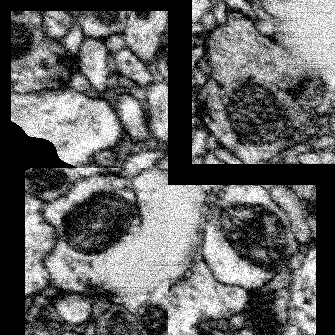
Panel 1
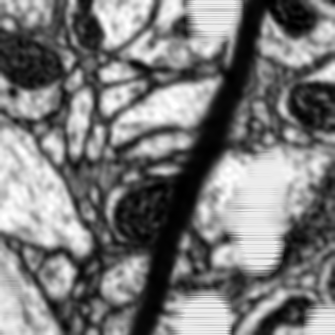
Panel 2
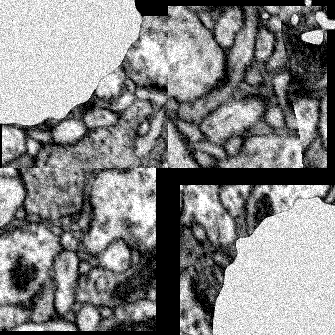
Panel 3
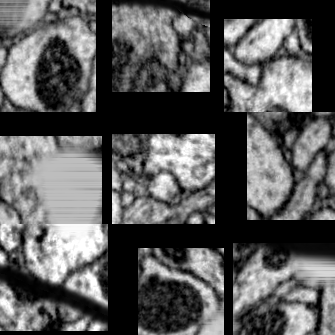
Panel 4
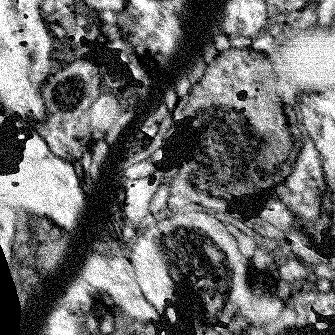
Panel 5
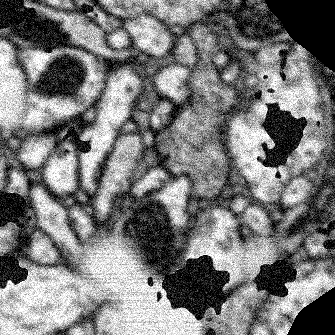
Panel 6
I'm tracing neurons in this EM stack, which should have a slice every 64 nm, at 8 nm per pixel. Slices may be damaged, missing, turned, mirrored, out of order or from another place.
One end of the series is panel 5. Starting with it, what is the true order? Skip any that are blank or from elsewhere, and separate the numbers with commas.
5, 1, 4, 3, 6, 2

